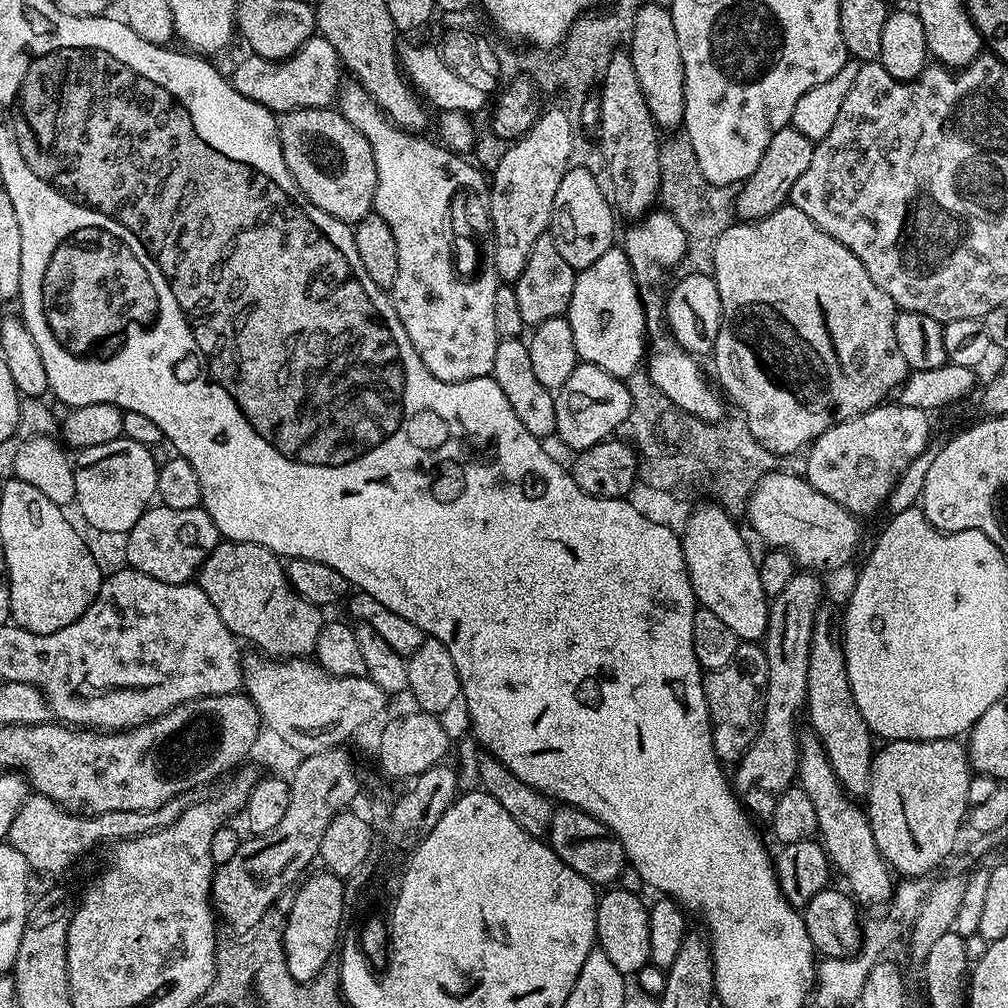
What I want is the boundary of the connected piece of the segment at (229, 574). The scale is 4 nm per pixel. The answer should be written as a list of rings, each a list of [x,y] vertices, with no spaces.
[[[241,540],[221,542],[200,563],[198,583],[206,598],[214,602],[214,610],[218,610],[222,622],[226,622],[232,635],[241,641],[249,640],[250,643],[257,644],[268,656],[308,658],[315,653],[320,627],[326,623],[325,617],[320,617],[321,609],[317,605],[311,604],[306,598],[293,591],[286,577],[281,557],[269,548]]]

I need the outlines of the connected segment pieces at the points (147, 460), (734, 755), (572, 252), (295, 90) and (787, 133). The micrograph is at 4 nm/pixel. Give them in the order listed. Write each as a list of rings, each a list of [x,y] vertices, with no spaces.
[[[119,439],[114,442],[102,442],[102,446],[81,448],[74,456],[74,490],[75,507],[80,507],[89,529],[97,532],[125,533],[142,518],[142,514],[153,503],[156,496],[156,469],[158,460],[152,457],[153,449],[147,444],[139,444],[133,440]]]
[[[756,642],[737,643],[734,658],[726,666],[713,668],[704,676],[704,693],[708,703],[708,713],[712,719],[712,745],[716,751],[716,758],[721,762],[739,761],[744,752],[752,747],[754,738],[760,729],[760,722],[764,719],[764,695],[768,689],[768,656],[763,647]]]
[[[569,167],[568,173],[564,175],[558,186],[558,194],[554,194],[550,231],[554,238],[554,246],[558,246],[562,258],[566,258],[566,262],[570,262],[572,268],[579,270],[590,266],[590,262],[602,258],[602,254],[606,254],[606,250],[614,247],[615,240],[612,239],[615,236],[617,239],[618,228],[616,232],[616,220],[612,217],[612,212],[614,213],[613,205],[605,196],[605,189],[602,187],[601,181],[596,181],[584,168]]]
[[[319,34],[312,35],[292,56],[285,60],[267,60],[255,54],[233,70],[230,83],[238,94],[266,106],[274,114],[293,112],[299,108],[331,108],[340,92],[340,56]]]
[[[791,126],[778,130],[774,138],[770,138],[770,146],[766,146],[766,154],[762,154],[762,162],[758,162],[758,170],[750,174],[747,180],[739,185],[734,196],[734,212],[741,221],[747,222],[768,216],[775,208],[781,208],[791,197],[794,182],[798,182],[798,174],[804,173],[810,166],[810,158],[814,158],[816,149],[814,141]]]

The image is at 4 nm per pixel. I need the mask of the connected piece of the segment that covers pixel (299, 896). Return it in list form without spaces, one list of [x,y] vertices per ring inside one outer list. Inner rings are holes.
[[[324,870],[321,871],[321,876],[312,876],[309,878],[308,881],[305,882],[304,885],[301,886],[300,889],[296,892],[296,897],[292,900],[292,909],[289,912],[286,912],[286,919],[284,921],[284,946],[285,946],[285,956],[286,962],[289,966],[289,972],[296,979],[297,983],[304,984],[304,985],[311,985],[313,983],[312,979],[315,978],[316,975],[319,974],[320,971],[323,970],[324,967],[328,964],[328,959],[333,959],[334,953],[337,951],[338,945],[341,943],[342,940],[342,925],[345,923],[346,920],[346,912],[344,916],[344,900],[346,904],[346,884],[343,879],[339,876],[332,875],[331,872]]]

